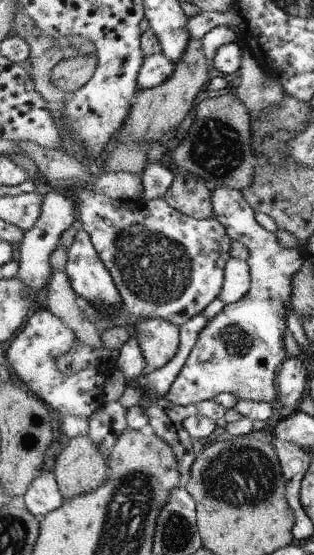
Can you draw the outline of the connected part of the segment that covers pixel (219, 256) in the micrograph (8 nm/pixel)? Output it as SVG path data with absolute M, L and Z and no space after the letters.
M76 183L66 185L74 189L75 201L79 203L79 213L81 213L79 227L91 234L103 261L114 274L123 296L125 311L132 315L129 317L128 324L130 337L120 350L118 368L125 373L128 380L142 377L148 368L140 347L139 333L135 332L140 328L137 323L141 323L143 319L163 319L181 327L189 319L201 315L205 307L208 307L209 303L215 301L222 293L226 264L231 259L232 238L217 218L199 220L187 216L176 210L174 206L167 205L163 198L147 201L114 200L106 194L98 194L93 189L77 186Z

